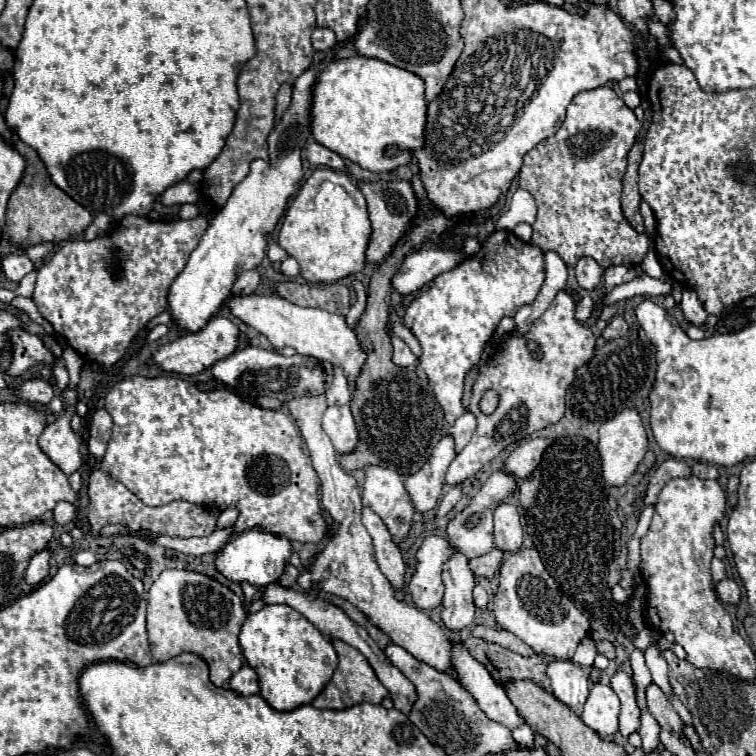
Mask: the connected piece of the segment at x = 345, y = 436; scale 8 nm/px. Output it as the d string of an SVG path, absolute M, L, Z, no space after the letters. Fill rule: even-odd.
M329 406L323 414L323 430L331 438L339 454L347 454L357 446L357 428L349 406Z

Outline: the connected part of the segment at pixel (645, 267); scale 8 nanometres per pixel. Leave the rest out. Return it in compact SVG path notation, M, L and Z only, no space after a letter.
M651 248L651 250L647 252L647 256L643 258L643 262L641 262L641 270L643 270L647 276L651 276L651 278L667 280L667 276L663 274L663 270L661 270L661 264L659 264L659 260L657 260L657 254L655 254L655 250L653 250L653 248Z

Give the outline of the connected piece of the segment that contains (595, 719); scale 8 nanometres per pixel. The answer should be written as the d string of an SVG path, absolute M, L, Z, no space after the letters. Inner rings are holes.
M593 684L585 702L583 722L599 735L615 735L618 732L619 698L607 684Z

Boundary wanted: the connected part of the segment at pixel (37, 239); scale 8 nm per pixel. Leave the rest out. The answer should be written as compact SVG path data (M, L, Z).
M11 130L11 142L27 158L27 168L25 168L23 180L19 182L19 186L9 198L5 226L1 232L2 239L6 239L11 244L17 244L21 248L29 248L43 242L65 242L73 236L83 234L83 230L93 222L93 216L81 204L77 204L71 196L67 196L61 188L53 184L37 152L31 146L23 144L13 130Z

